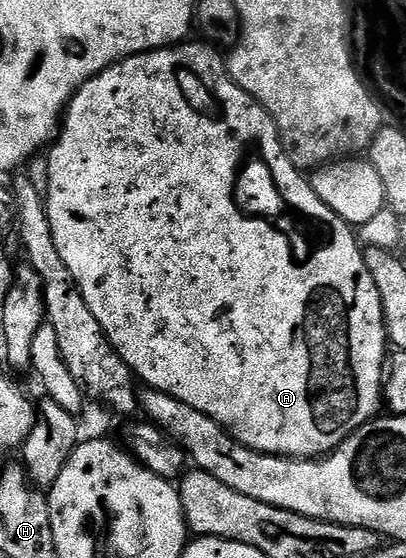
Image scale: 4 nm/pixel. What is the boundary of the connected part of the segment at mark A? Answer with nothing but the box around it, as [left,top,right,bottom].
[45,44,389,458]

